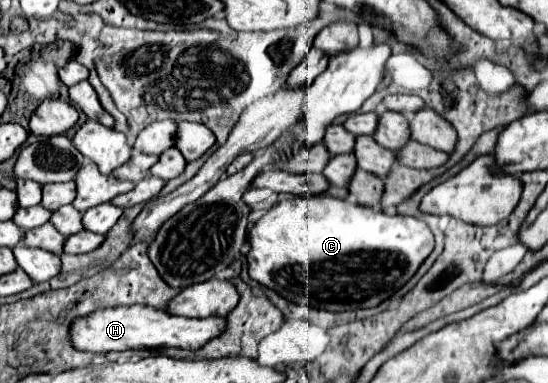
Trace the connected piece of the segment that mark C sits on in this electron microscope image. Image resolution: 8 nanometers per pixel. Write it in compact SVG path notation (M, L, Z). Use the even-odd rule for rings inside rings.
M323 195L277 201L271 211L249 229L247 241L251 245L247 253L251 279L273 289L287 301L327 311L349 311L379 305L401 289L433 251L433 235L423 221L407 215L387 215L371 207Z

